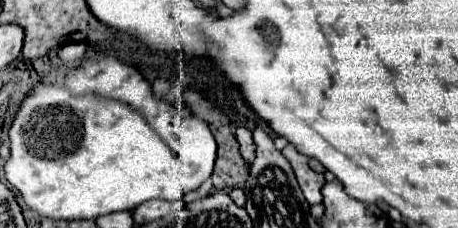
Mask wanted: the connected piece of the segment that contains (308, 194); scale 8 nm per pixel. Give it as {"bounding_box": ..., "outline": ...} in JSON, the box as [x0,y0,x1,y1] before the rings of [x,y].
{"bounding_box":[283,145,325,205],"outline":[[[287,145],[283,149],[283,155],[287,157],[287,161],[291,163],[295,175],[297,175],[297,181],[301,185],[301,191],[305,195],[305,199],[313,205],[313,203],[321,203],[321,187],[325,185],[325,177],[315,173],[311,167],[309,167],[309,159],[299,155],[295,149],[291,149],[291,145]]]}

